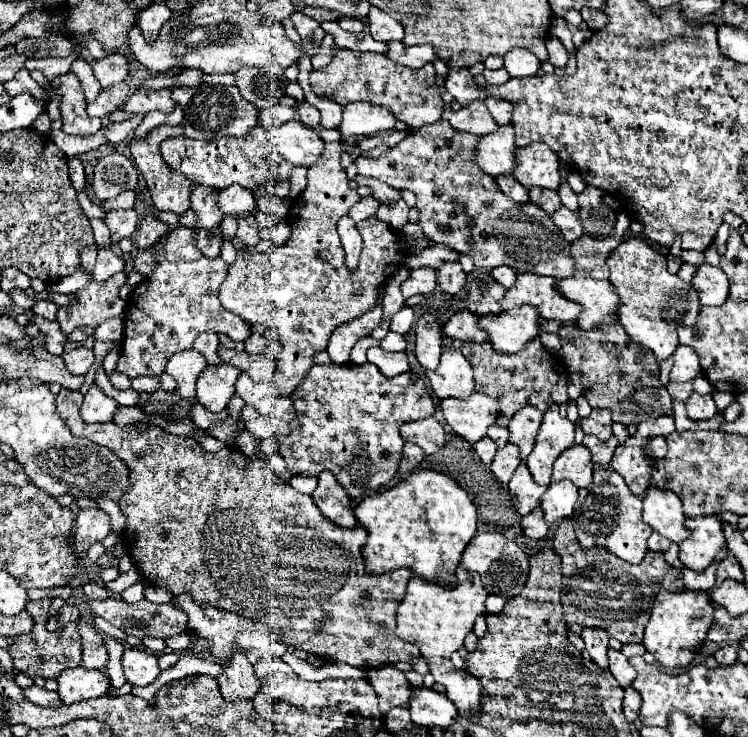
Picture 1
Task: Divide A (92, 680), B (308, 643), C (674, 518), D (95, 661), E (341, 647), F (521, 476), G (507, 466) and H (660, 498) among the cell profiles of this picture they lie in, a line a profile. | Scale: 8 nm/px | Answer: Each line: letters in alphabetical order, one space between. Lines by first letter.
A
B E
C H
D
F
G

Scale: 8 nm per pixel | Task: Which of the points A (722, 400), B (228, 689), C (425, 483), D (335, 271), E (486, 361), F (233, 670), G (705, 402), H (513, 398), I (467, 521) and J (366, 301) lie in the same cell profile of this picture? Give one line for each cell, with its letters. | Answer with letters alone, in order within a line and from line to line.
A
B F
C I
D J
E H
G

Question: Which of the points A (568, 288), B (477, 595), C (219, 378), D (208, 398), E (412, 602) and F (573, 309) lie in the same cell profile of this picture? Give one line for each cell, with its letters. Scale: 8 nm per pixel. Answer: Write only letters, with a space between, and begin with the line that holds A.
A
B E
C D
F

